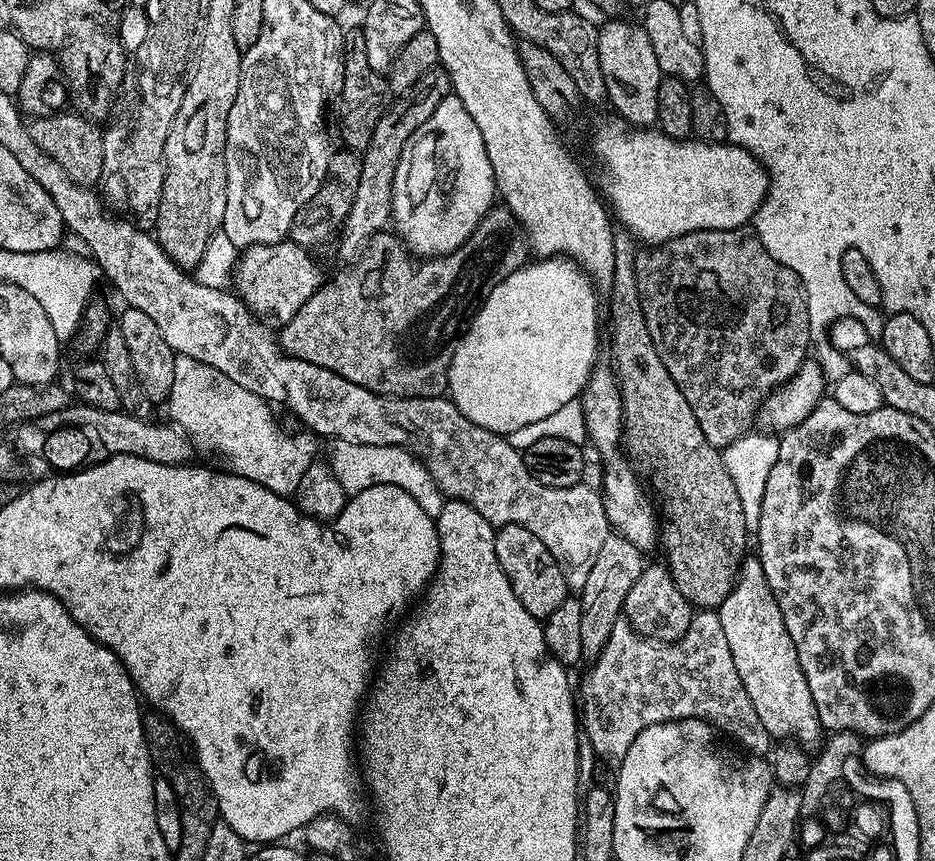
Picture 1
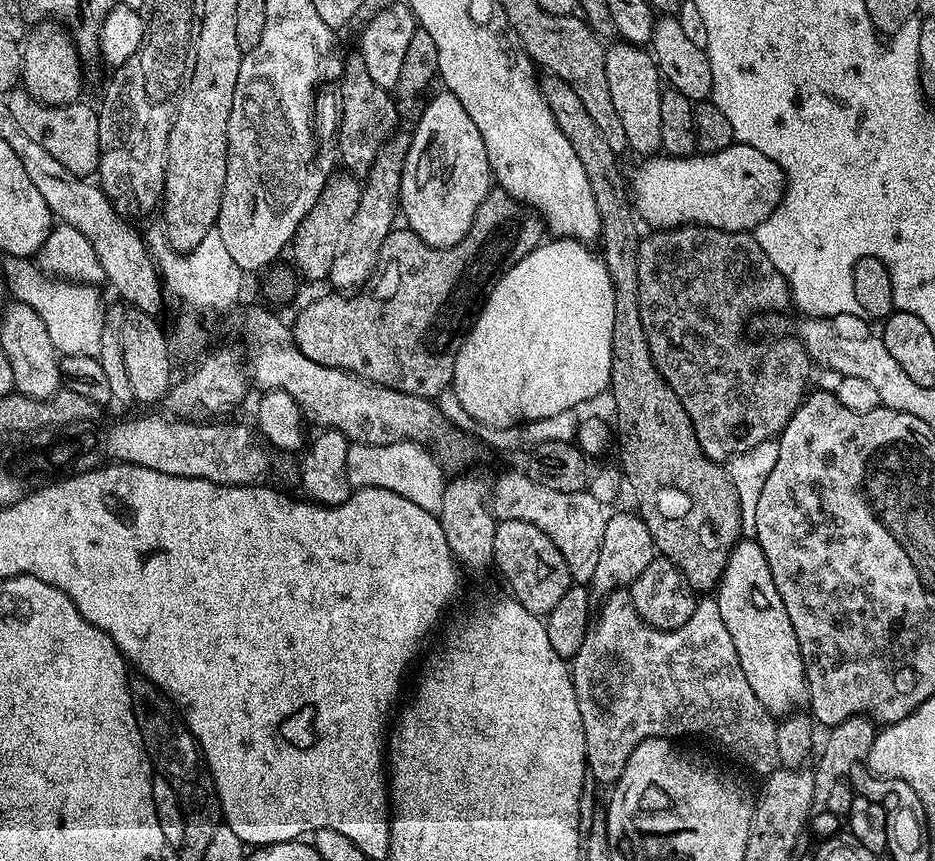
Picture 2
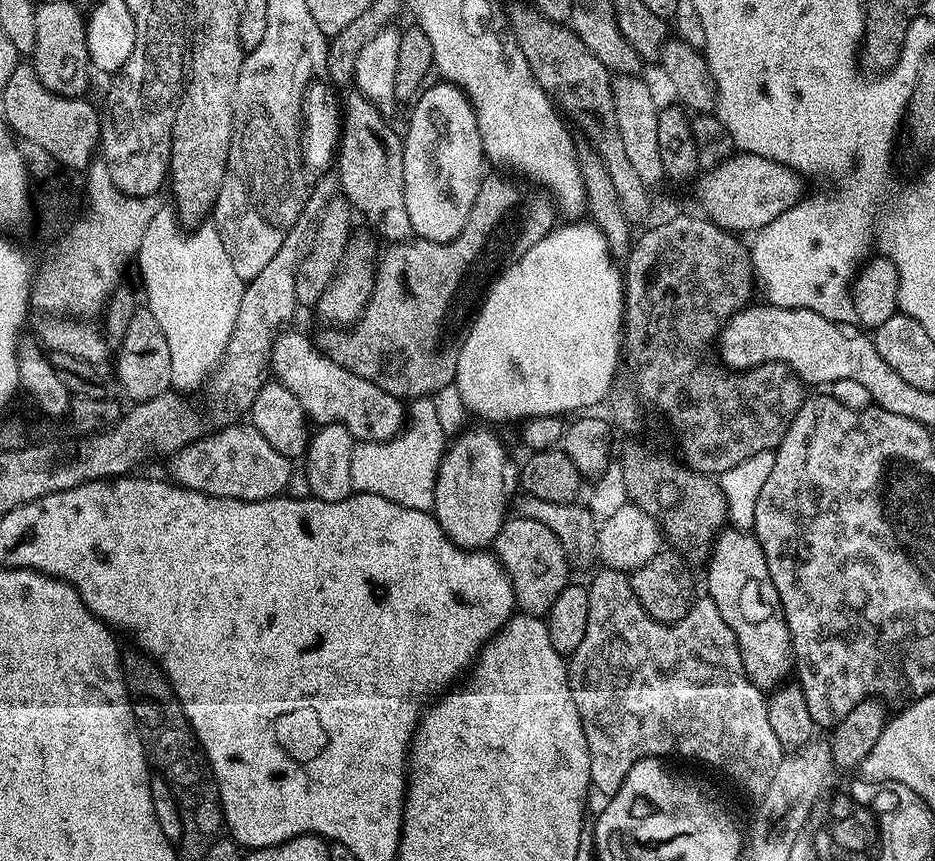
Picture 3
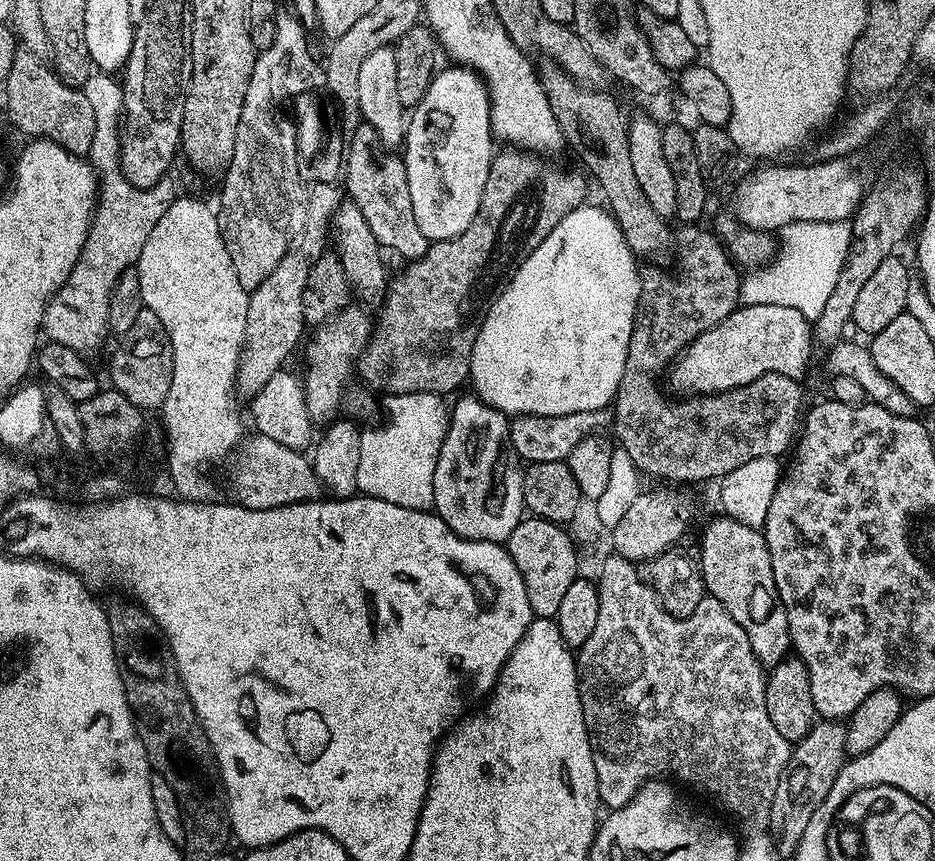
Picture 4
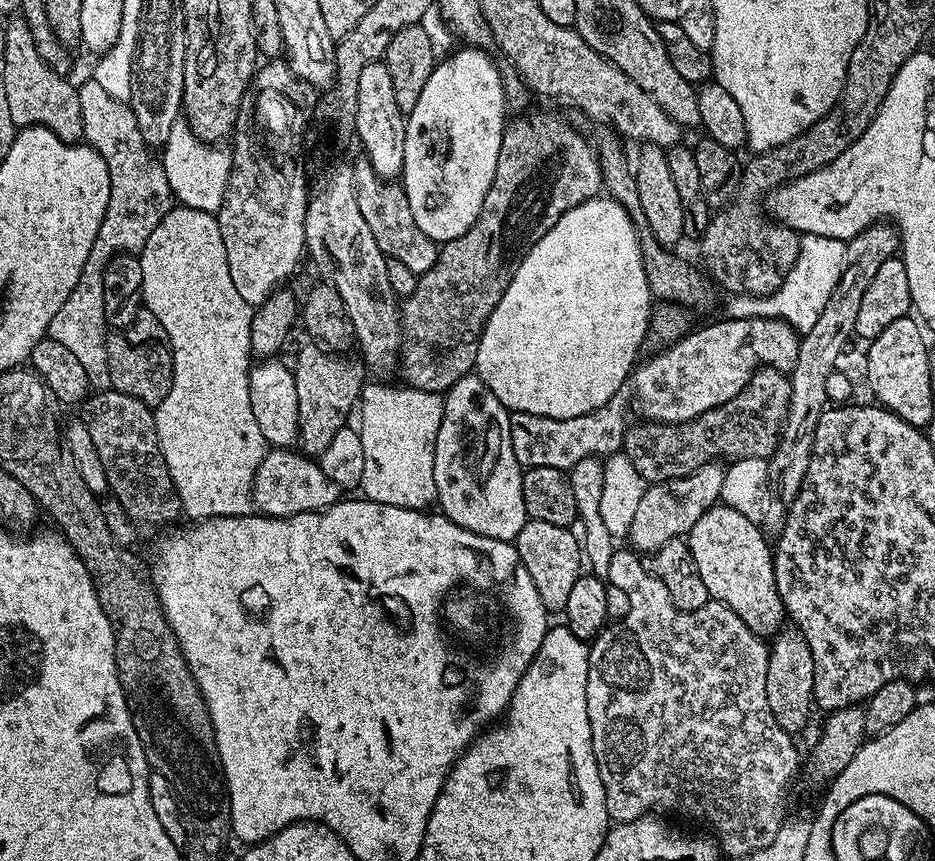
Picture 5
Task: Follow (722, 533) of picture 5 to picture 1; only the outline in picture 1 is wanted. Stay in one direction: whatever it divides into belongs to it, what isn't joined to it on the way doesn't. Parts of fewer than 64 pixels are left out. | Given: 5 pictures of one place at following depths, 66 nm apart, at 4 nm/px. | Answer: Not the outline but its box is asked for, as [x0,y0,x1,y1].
[718,558,822,746]

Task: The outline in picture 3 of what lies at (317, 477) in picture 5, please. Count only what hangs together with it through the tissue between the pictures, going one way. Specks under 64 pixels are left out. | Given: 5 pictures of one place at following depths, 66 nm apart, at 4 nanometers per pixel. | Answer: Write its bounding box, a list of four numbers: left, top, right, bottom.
[167,422,293,500]

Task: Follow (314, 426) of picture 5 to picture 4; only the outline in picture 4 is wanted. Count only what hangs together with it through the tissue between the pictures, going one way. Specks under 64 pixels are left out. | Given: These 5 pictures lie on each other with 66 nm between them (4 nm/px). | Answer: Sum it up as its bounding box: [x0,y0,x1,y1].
[302,303,373,426]

